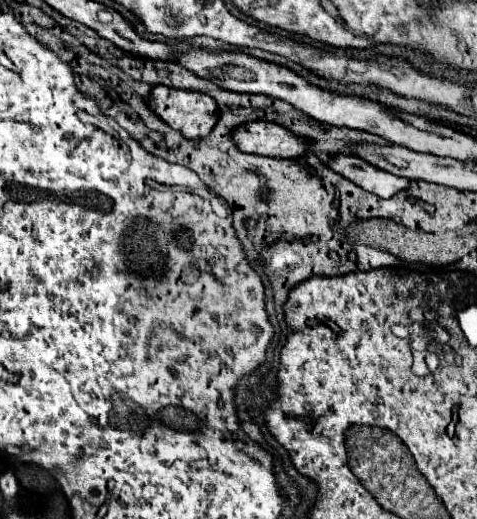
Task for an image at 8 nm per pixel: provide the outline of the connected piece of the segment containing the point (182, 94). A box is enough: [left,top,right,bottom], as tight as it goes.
[146,86,216,140]

